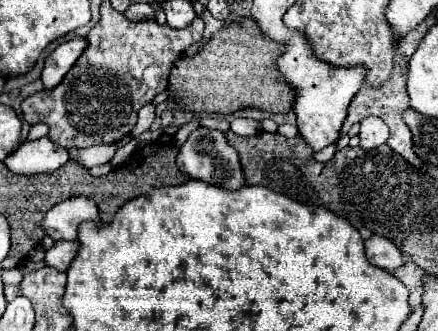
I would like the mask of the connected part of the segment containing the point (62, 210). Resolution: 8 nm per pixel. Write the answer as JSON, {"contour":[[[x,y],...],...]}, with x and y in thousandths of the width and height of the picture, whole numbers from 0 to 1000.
{"contour":[[[158,598],[135,610],[126,628],[116,628],[98,671],[94,689],[98,701],[130,725],[171,725],[176,719],[176,683],[194,665],[226,665],[221,622],[203,598]]]}

